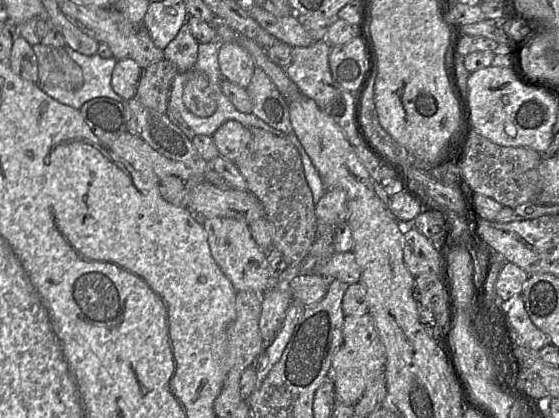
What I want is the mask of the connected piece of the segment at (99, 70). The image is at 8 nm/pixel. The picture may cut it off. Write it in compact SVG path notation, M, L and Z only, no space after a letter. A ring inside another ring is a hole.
M66 48L69 56L81 67L83 86L76 91L66 91L59 87L38 82L39 88L56 101L80 109L82 105L94 98L106 97L123 103L123 98L111 86L115 57L102 58L98 54L84 55L72 48Z

